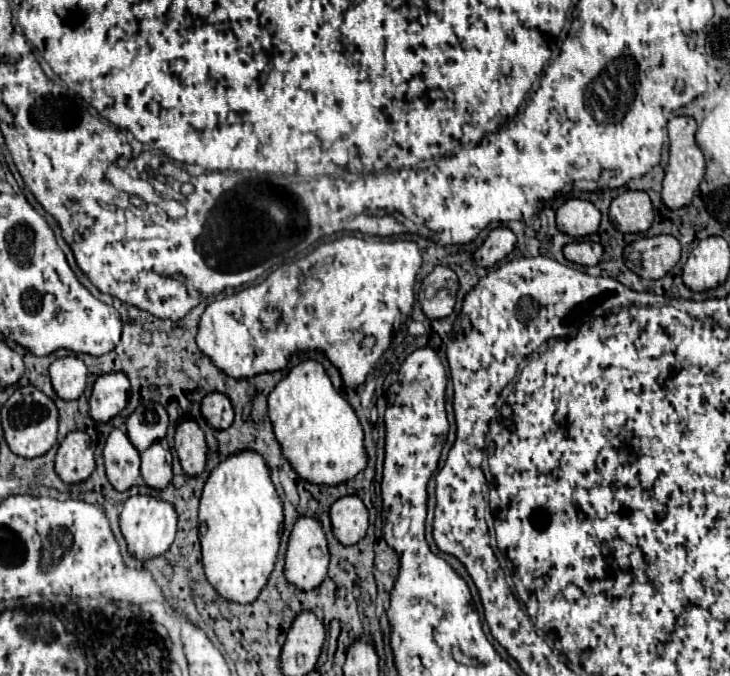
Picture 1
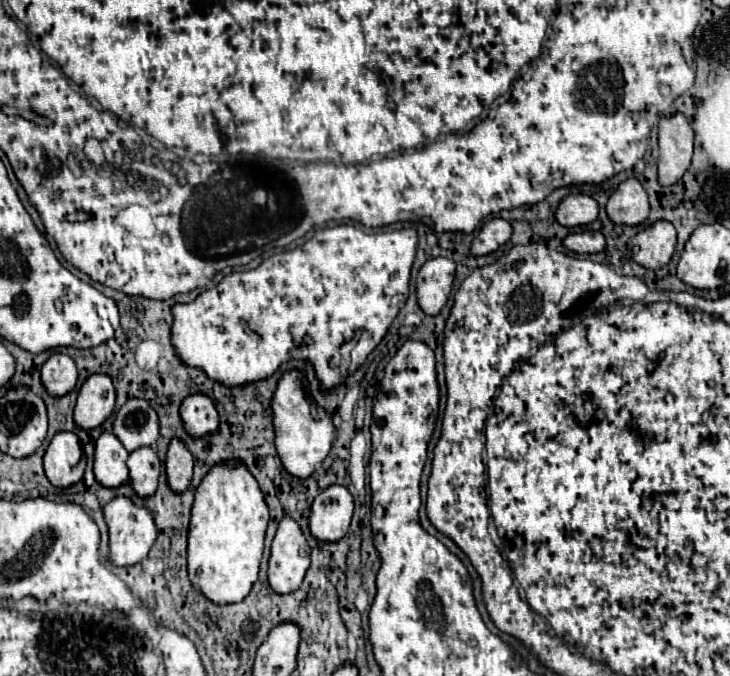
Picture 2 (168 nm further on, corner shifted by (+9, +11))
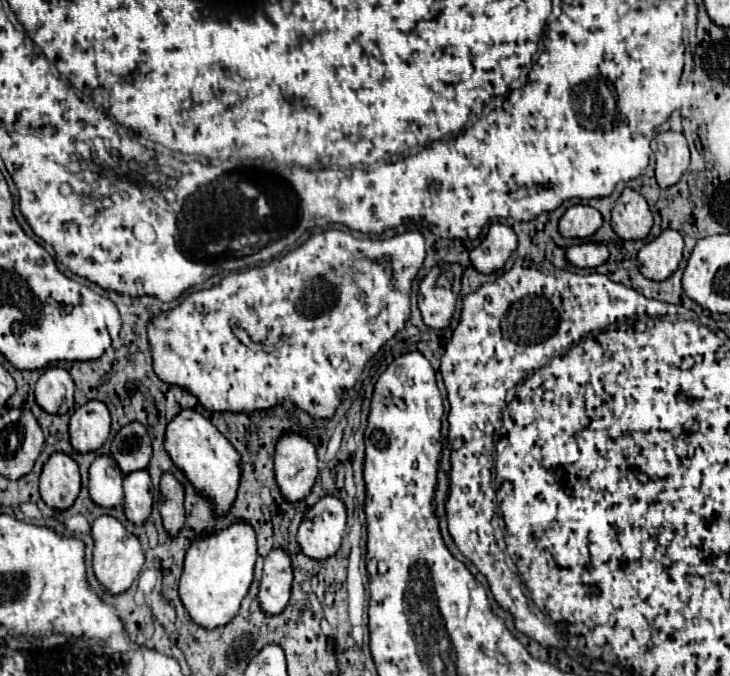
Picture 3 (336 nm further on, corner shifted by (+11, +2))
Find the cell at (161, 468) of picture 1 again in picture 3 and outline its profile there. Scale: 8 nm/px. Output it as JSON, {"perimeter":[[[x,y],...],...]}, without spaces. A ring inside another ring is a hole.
{"perimeter":[[[133,471],[123,479],[125,515],[131,523],[143,525],[151,515],[151,477],[147,471]]]}

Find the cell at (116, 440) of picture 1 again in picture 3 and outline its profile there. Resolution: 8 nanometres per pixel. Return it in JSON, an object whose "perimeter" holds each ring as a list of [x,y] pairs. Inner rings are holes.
{"perimeter":[[[109,455],[97,457],[89,469],[89,495],[99,507],[123,503],[123,473]]]}

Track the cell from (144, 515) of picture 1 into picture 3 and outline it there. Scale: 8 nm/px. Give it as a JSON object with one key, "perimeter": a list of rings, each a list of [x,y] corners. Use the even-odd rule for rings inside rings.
{"perimeter":[[[111,515],[97,517],[91,525],[91,535],[93,535],[93,561],[91,563],[93,563],[93,573],[97,581],[111,595],[119,595],[121,591],[127,591],[131,583],[137,579],[145,561],[139,539],[133,533],[127,533],[127,529]]]}

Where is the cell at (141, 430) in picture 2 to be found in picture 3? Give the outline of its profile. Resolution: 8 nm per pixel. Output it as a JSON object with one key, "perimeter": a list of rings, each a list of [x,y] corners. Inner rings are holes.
{"perimeter":[[[141,423],[125,425],[111,443],[111,457],[123,475],[147,469],[151,459],[151,439]]]}

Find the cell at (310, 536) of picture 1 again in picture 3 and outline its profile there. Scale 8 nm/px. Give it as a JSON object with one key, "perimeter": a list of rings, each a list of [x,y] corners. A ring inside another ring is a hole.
{"perimeter":[[[273,549],[265,559],[257,595],[261,611],[265,611],[265,615],[279,615],[285,609],[291,593],[291,581],[293,569],[289,555],[281,549]]]}

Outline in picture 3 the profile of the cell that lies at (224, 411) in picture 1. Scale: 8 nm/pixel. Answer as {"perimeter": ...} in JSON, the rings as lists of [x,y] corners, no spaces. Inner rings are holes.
{"perimeter":[[[193,409],[181,411],[165,431],[165,451],[177,469],[185,473],[189,483],[197,487],[197,493],[205,495],[205,499],[213,505],[213,515],[221,517],[231,511],[241,481],[241,457],[209,419]]]}

